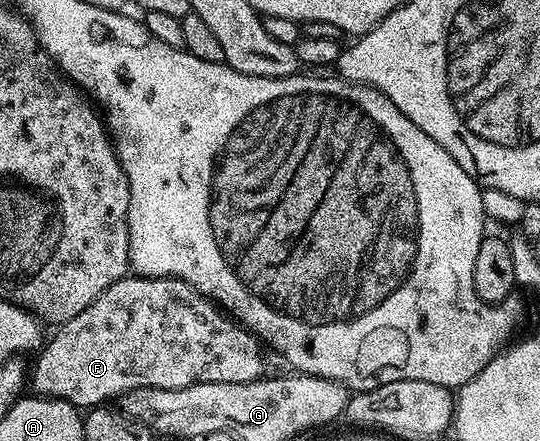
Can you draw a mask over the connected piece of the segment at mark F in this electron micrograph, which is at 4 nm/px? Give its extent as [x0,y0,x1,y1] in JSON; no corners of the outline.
[30,274,264,409]

